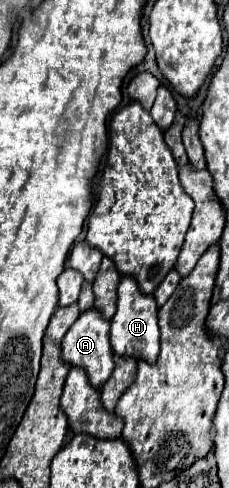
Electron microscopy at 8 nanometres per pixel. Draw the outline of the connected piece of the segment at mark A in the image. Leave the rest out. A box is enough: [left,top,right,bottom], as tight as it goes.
[60,309,114,389]

